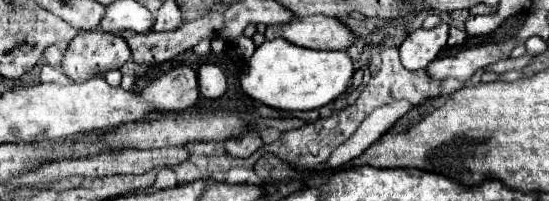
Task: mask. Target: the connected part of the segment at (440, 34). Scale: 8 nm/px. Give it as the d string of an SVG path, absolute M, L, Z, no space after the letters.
M441 21L433 29L415 29L413 33L407 35L407 39L401 43L399 53L401 53L401 63L407 69L425 69L437 53L445 47L449 35L449 25Z

